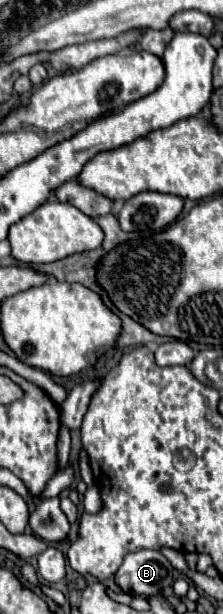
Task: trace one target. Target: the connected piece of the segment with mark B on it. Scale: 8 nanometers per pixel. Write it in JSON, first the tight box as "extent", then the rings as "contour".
{"extent":[115,551,173,597],"contour":[[[133,551],[115,573],[115,583],[131,595],[151,597],[173,585],[173,565],[161,551]]]}

